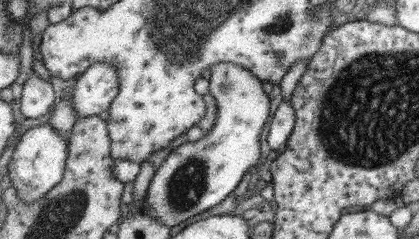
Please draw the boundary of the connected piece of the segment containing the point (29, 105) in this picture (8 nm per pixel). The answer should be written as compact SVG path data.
M33 74L24 82L22 97L20 99L20 111L29 118L43 117L53 107L57 95L53 91L51 81Z

